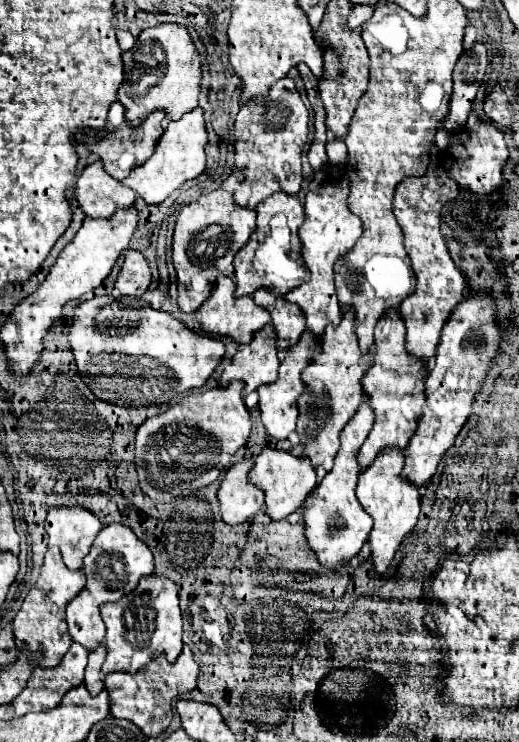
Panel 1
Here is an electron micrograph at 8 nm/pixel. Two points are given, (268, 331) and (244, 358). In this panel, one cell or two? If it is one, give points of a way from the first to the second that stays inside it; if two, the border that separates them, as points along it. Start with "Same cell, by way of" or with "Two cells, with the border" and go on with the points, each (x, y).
Same cell, by way of (248, 363)

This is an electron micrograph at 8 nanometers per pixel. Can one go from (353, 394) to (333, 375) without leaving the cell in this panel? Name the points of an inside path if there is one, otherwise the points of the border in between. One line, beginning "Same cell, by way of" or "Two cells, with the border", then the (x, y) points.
Same cell, by way of (344, 386)

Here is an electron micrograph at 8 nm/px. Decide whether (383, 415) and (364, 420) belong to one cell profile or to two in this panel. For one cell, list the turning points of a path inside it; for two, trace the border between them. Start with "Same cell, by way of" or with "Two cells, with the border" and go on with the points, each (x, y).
Two cells, with the border (359, 473), (358, 452), (366, 441), (372, 426), (374, 426), (374, 413), (371, 411), (368, 399), (366, 398)

